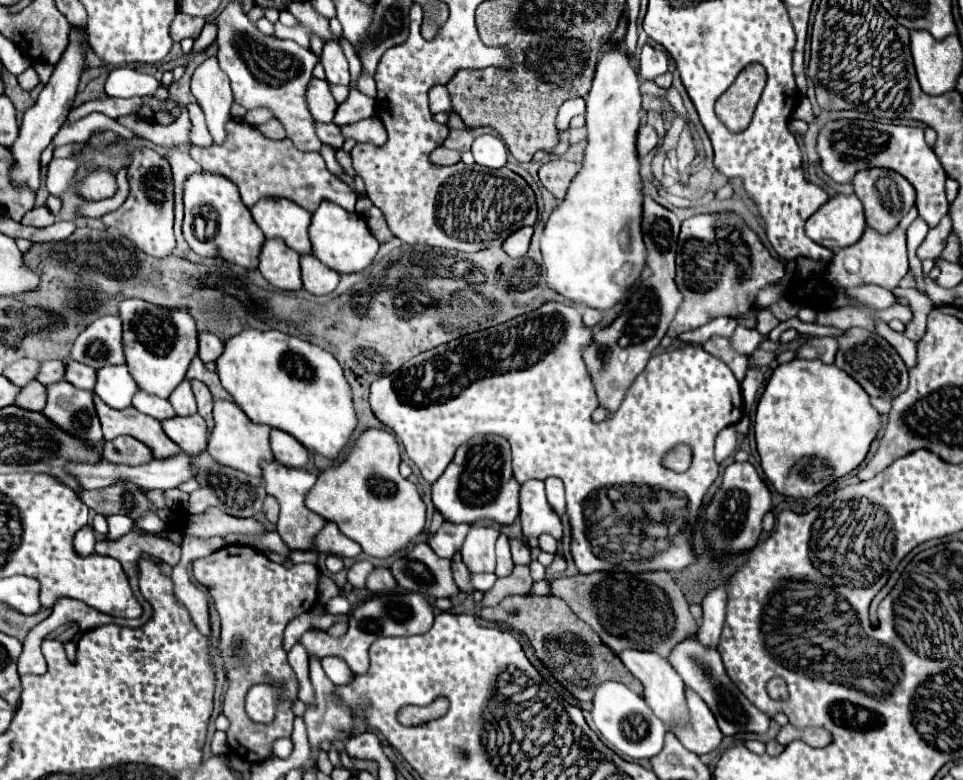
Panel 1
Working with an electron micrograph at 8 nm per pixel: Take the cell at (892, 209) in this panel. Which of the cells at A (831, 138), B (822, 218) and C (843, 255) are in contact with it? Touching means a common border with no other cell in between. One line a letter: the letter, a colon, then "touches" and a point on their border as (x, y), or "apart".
A: touches (893, 171)
B: touches (862, 208)
C: touches (881, 234)

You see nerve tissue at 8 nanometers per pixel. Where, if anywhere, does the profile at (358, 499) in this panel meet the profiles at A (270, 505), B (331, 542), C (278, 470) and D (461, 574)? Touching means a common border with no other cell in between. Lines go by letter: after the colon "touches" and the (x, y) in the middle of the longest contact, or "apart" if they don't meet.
A: apart
B: touches (346, 535)
C: touches (307, 506)
D: apart

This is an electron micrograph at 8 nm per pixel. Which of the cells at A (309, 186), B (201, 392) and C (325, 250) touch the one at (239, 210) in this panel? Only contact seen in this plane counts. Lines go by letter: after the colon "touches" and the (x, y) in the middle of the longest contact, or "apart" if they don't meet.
A: touches (233, 183)
B: apart
C: apart

